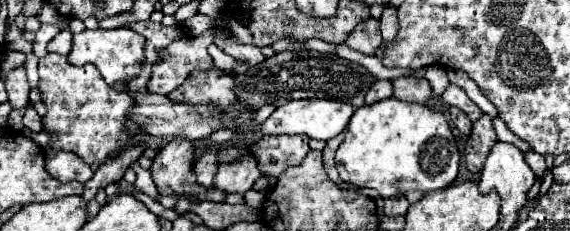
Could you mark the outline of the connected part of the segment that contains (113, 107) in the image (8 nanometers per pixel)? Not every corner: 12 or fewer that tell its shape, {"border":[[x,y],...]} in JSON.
{"border":[[40,59],[52,147],[102,163],[134,105],[96,67]]}

